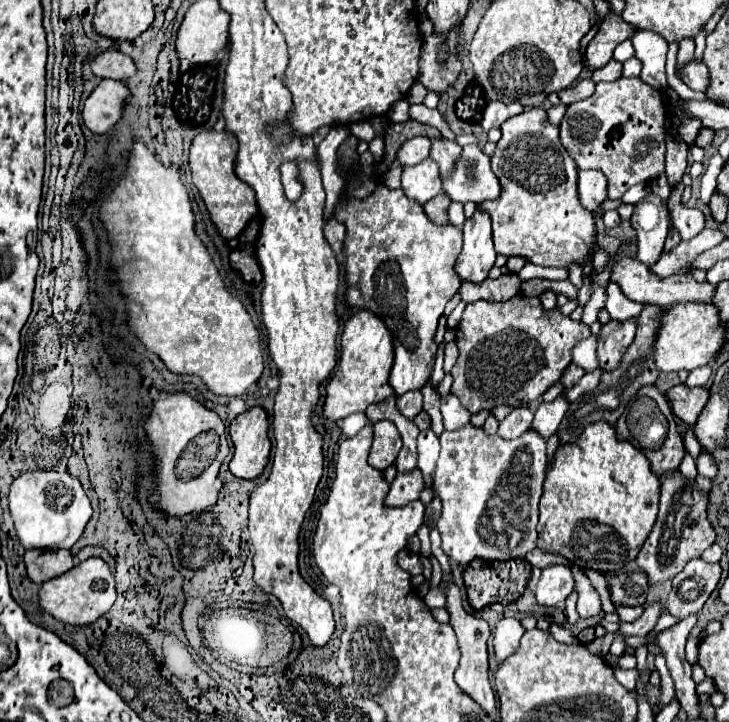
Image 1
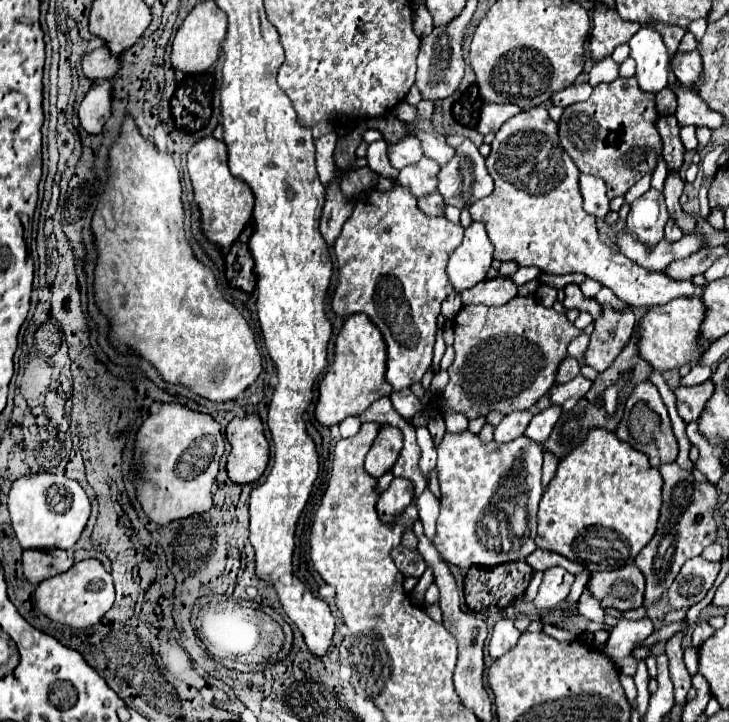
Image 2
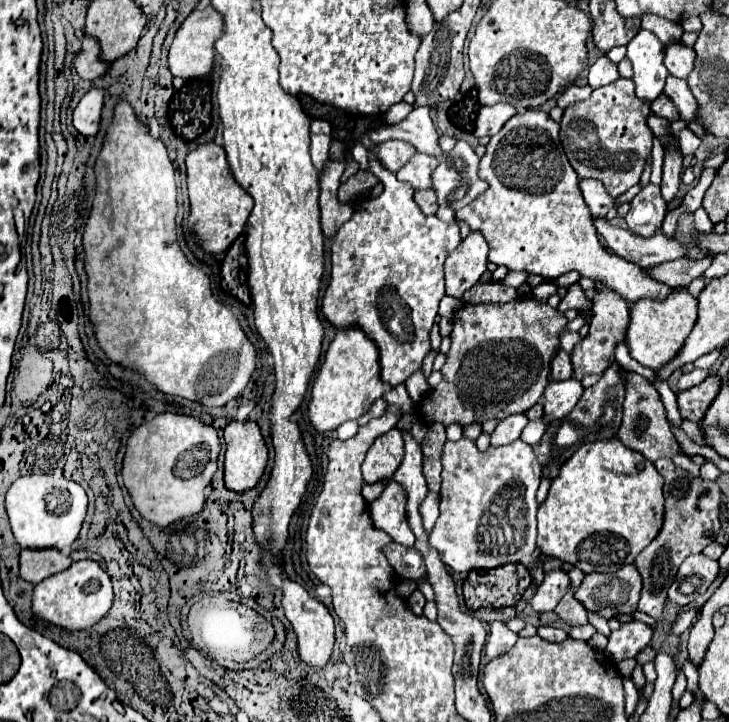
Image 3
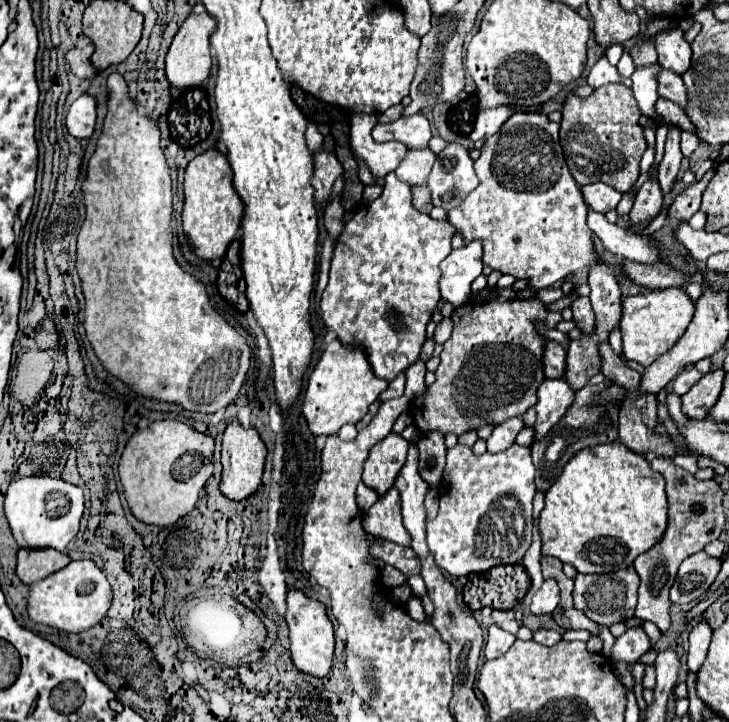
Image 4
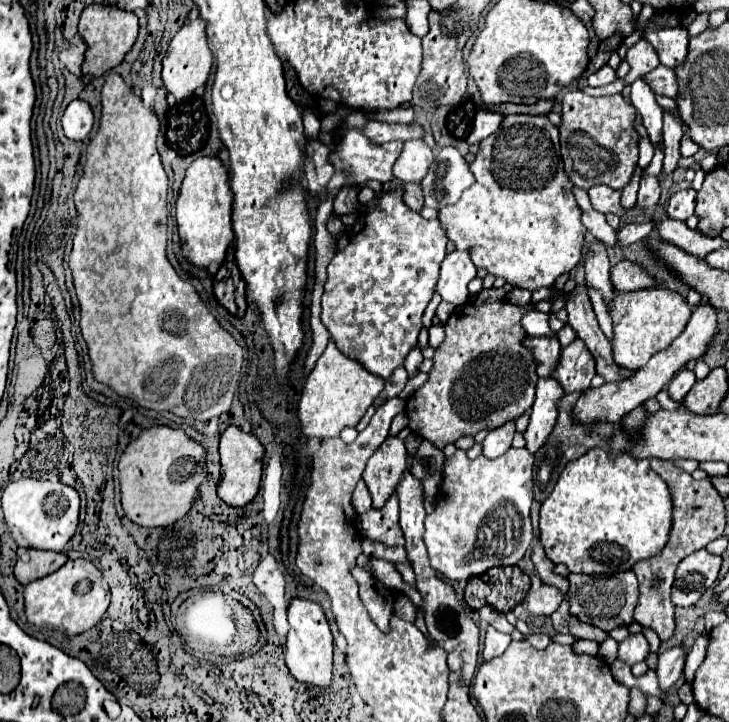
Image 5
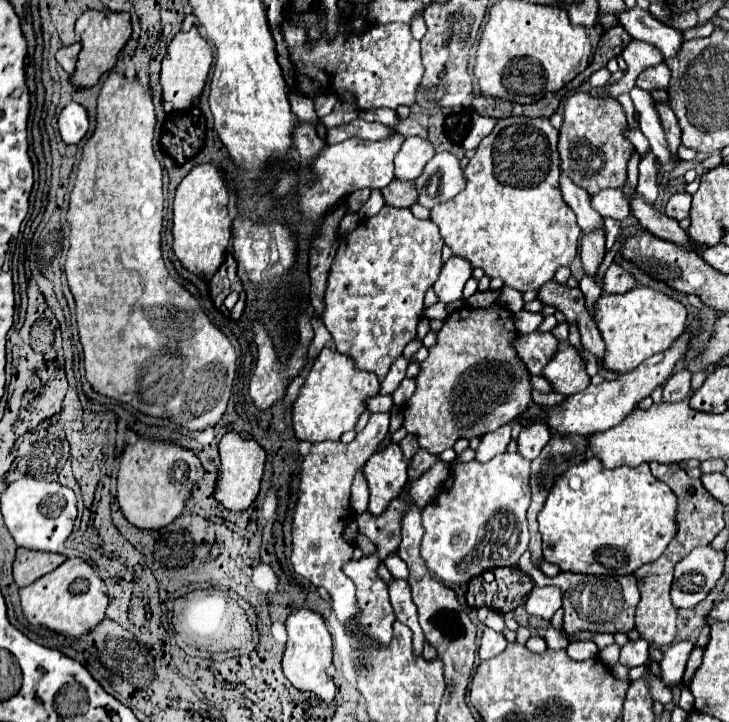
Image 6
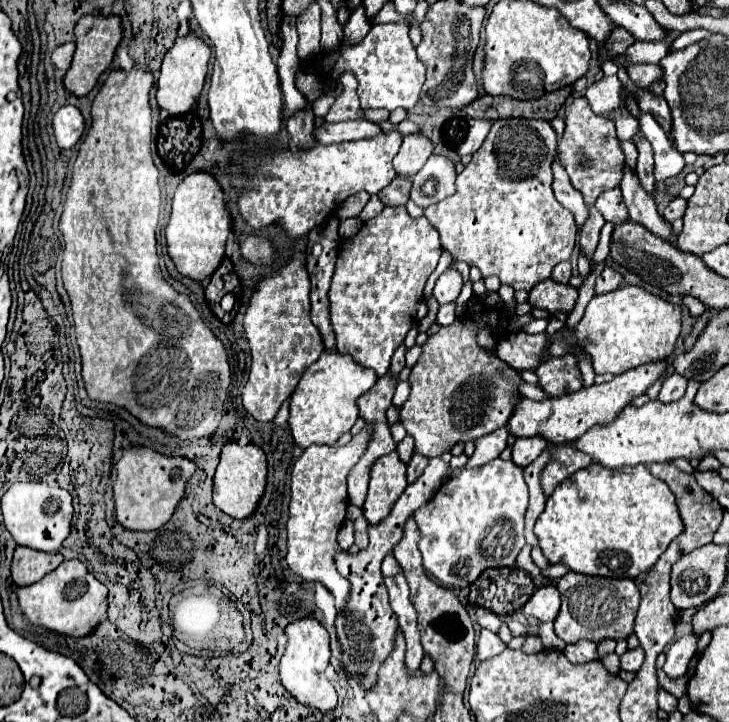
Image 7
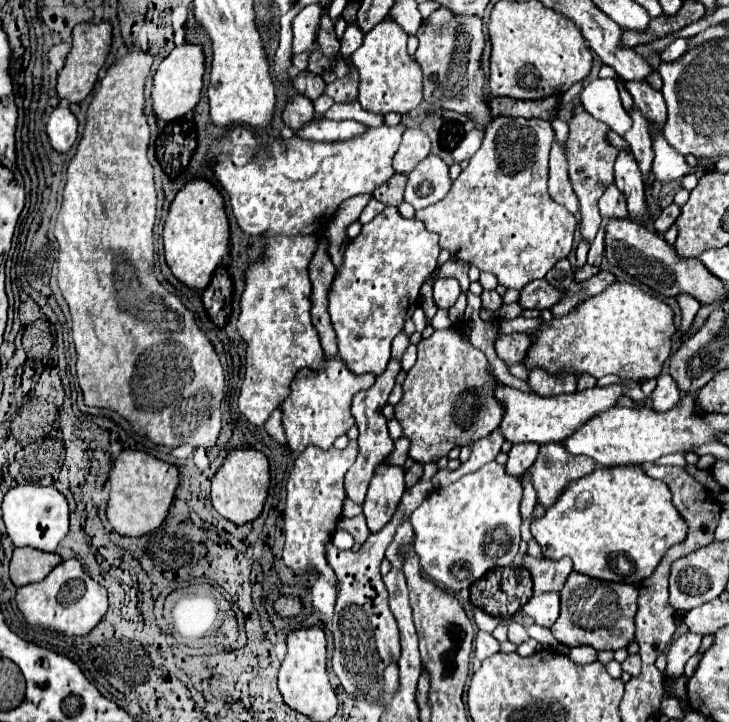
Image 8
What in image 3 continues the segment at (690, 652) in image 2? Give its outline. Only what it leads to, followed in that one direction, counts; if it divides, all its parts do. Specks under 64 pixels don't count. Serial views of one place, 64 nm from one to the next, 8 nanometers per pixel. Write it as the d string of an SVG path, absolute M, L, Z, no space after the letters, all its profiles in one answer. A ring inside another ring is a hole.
M686 660L682 672L684 672L686 680L688 680L688 692L690 692L692 696L695 696L696 691L698 690L698 668L696 668L690 660Z

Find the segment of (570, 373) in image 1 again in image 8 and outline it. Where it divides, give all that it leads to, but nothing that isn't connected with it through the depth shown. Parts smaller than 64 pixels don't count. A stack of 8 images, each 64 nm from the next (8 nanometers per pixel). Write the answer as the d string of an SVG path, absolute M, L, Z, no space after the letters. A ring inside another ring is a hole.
M500 334L494 340L494 350L506 366L522 364L526 350L530 346L530 338L526 334Z

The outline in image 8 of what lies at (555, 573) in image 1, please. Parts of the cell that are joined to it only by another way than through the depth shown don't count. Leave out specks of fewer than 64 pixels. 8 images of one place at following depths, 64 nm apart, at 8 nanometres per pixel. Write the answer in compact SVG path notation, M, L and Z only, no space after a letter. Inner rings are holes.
M546 592L530 598L530 602L522 608L538 626L550 628L560 616L560 598L556 592Z

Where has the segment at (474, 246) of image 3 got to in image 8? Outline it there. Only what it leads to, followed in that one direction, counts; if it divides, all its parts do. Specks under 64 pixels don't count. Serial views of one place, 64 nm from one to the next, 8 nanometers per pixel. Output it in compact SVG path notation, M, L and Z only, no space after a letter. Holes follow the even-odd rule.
M440 278L440 280L434 282L434 304L438 308L448 310L450 306L454 306L458 296L460 296L458 280L454 280L454 278Z

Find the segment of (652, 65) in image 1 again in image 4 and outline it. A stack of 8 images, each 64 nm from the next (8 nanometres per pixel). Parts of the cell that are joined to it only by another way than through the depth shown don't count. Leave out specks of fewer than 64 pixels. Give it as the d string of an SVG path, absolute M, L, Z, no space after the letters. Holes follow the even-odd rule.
M654 64L654 66L646 66L646 68L636 68L636 72L632 74L632 94L638 102L638 108L642 110L644 116L656 120L658 126L664 124L662 116L656 114L656 100L658 100L658 80L656 80L656 74L660 72L660 64Z

